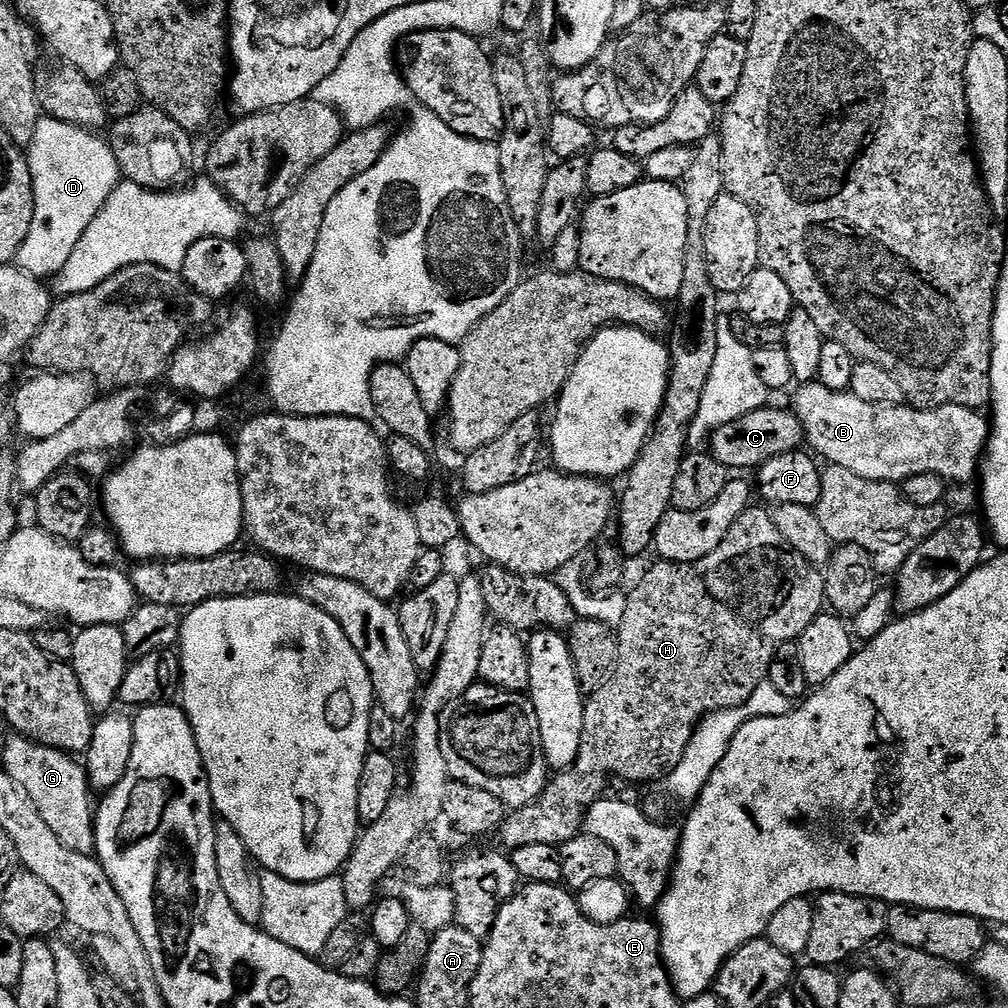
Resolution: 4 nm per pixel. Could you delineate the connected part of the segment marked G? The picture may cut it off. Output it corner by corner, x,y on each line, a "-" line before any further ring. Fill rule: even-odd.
19,734
9,735
8,745
4,748
4,764
2,770
30,794
34,806
38,806
38,814
42,814
42,822
58,834
58,842
70,850
74,850
83,856
92,856
96,850
96,826
94,823
94,800
90,791
88,773
83,767
75,764
73,757
66,752
59,752
53,748
47,748
41,744
36,744
32,740
26,739

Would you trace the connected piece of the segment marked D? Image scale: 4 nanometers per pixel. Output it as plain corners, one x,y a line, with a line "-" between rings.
61,120
38,121
33,142
26,149
34,190
34,222
14,261
23,272
41,278
55,277
66,266
70,254
74,254
74,246
86,234
86,226
94,222
116,185
121,183
112,147
107,139
99,140
96,136
99,135
95,131

